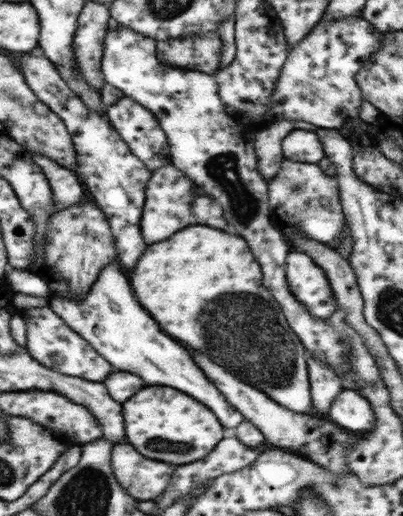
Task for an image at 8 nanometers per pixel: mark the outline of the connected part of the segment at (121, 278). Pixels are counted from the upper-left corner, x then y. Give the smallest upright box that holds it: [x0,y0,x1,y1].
[49,260,243,429]

